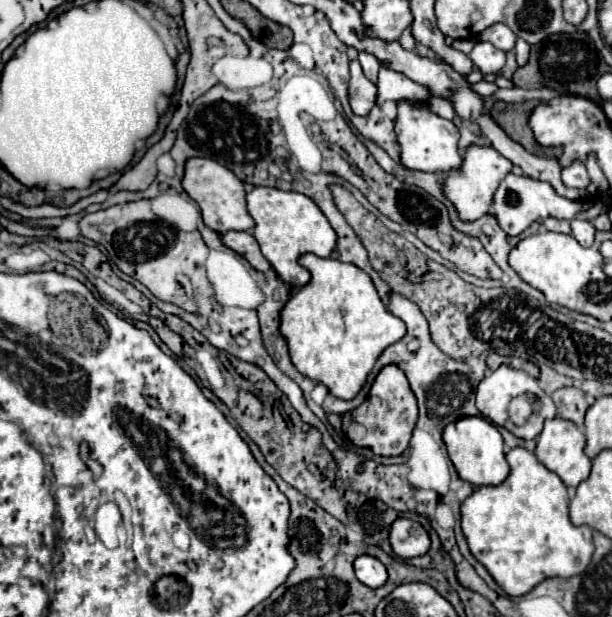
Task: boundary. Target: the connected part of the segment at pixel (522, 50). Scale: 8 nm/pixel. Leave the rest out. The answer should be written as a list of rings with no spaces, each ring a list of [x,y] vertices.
[[[518,38],[518,42],[516,42],[516,48],[514,48],[514,52],[516,52],[516,60],[518,60],[518,66],[524,66],[524,64],[528,62],[528,54],[530,54],[530,44],[528,44],[528,42],[524,42],[522,38]]]

